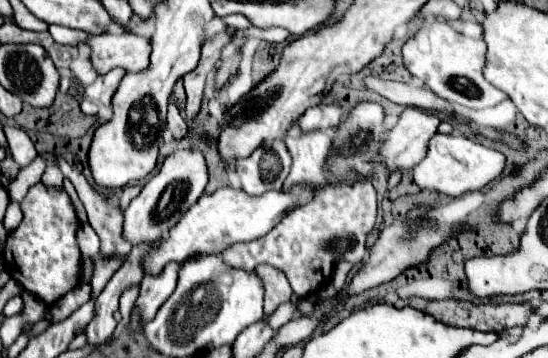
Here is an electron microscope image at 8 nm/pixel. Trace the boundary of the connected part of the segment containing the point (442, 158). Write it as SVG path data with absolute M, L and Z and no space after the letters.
M436 133L430 139L430 147L426 157L414 167L414 181L422 189L436 189L450 197L458 197L468 191L482 189L490 181L494 181L504 169L506 157L490 147L484 147L464 135L442 135Z

